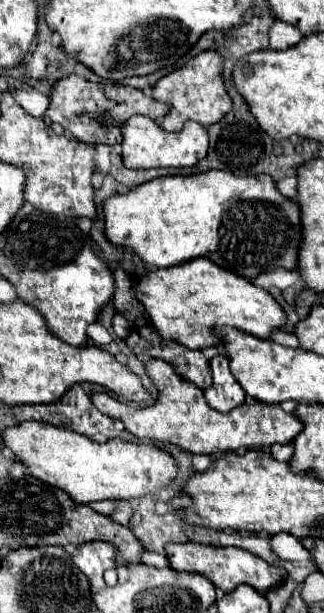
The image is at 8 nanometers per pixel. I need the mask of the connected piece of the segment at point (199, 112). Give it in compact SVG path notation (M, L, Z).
M203 51L191 61L187 61L181 69L161 77L157 85L153 87L153 97L157 101L171 103L171 111L165 115L161 127L165 131L179 131L185 121L197 121L203 127L209 127L223 119L225 113L231 111L233 101L227 95L225 83L223 83L223 55L217 51Z

